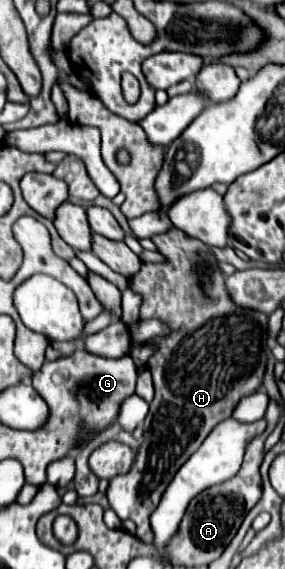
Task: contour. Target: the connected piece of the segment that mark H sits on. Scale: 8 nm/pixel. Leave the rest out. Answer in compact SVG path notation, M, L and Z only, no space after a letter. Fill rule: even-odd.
M172 227L166 233L154 235L152 241L158 247L158 253L166 257L166 261L142 263L140 271L134 277L130 277L130 289L134 289L134 293L142 297L140 321L160 319L168 325L170 333L166 337L152 337L148 341L156 347L146 363L154 381L154 399L150 401L150 411L144 419L144 437L136 451L136 459L130 471L112 477L110 487L106 491L110 507L122 521L132 519L136 523L136 537L144 543L154 541L154 531L150 527L148 517L158 505L174 473L202 445L208 433L220 421L232 415L234 407L242 397L260 389L268 359L268 317L254 309L242 309L232 301L232 297L226 291L226 275L220 271L212 247L204 245L194 237L188 237L176 227Z

